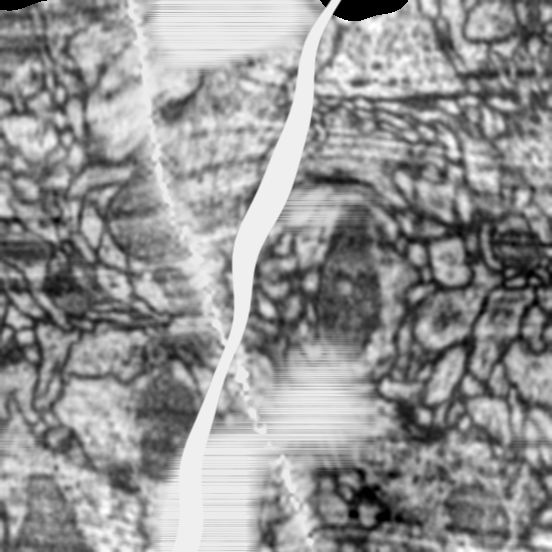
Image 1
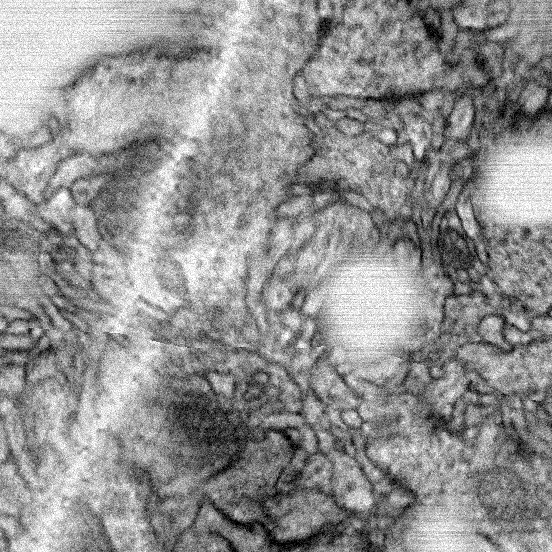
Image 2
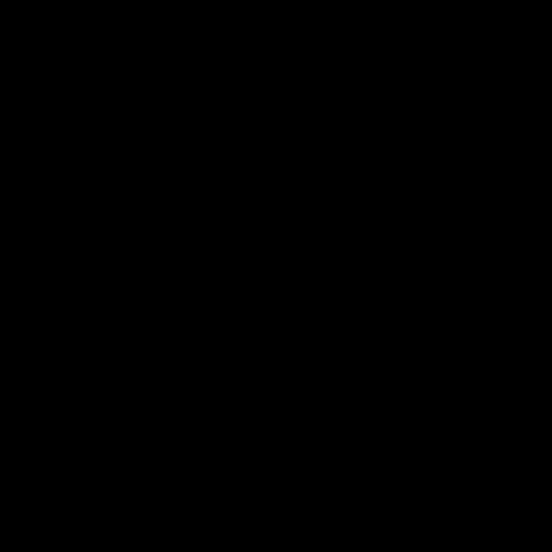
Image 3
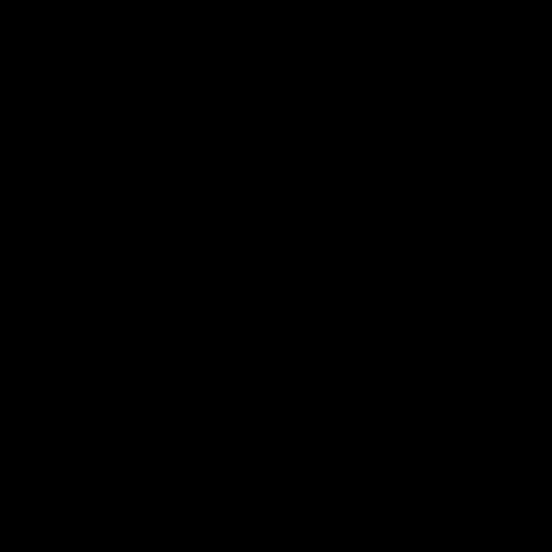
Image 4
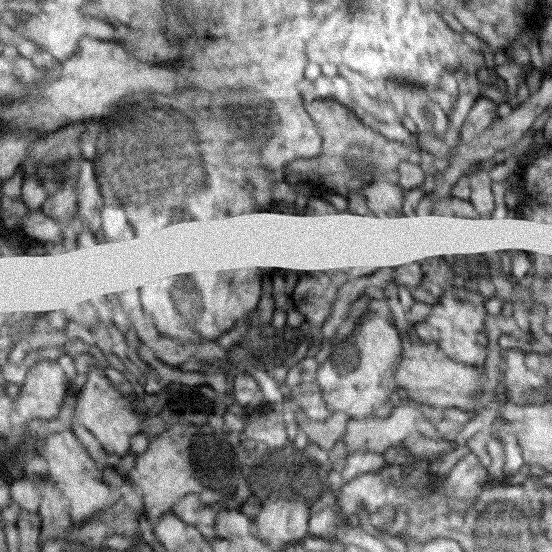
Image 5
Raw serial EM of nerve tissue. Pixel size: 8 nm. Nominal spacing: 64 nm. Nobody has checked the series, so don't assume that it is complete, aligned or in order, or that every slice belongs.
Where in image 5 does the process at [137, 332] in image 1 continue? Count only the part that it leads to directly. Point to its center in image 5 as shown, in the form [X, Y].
[107, 415]

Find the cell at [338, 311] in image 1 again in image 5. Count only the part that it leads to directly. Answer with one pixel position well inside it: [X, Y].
[357, 375]

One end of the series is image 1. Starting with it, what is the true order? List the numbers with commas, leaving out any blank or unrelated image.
1, 2, 5

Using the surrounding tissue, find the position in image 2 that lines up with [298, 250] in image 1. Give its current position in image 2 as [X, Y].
[304, 264]

